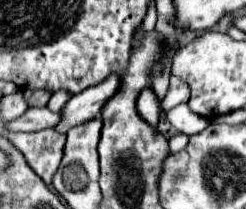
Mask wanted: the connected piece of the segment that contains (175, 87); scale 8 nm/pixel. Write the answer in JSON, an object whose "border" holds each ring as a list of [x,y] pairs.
{"border":[[[171,77],[169,79],[169,91],[167,91],[165,99],[161,101],[161,107],[165,111],[169,111],[175,105],[181,105],[181,103],[187,103],[187,101],[189,101],[189,87],[183,81],[177,81],[177,77]]]}

